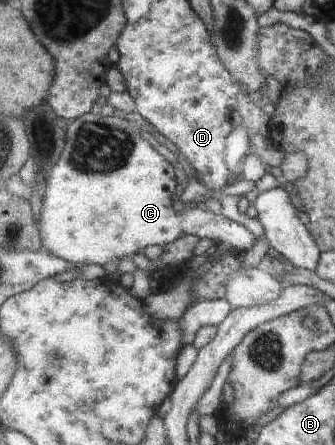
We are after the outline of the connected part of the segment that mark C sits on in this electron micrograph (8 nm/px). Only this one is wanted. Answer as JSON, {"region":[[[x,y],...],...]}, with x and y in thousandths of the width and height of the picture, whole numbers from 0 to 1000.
{"region":[[[263,254],[209,272],[206,288],[209,292],[200,292],[200,315],[194,317],[194,328],[179,355],[146,391],[140,391],[131,422],[116,427],[125,438],[125,458],[110,494],[116,519],[122,521],[122,537],[128,539],[128,557],[137,566],[149,564],[152,573],[176,575],[200,584],[215,598],[233,598],[233,602],[239,602],[245,596],[266,593],[310,598],[310,593],[322,593],[322,589],[334,589],[334,584],[355,589],[370,575],[400,573],[418,566],[418,562],[430,564],[430,557],[448,557],[448,553],[466,553],[466,548],[487,555],[493,548],[516,546],[522,539],[537,537],[543,521],[555,528],[585,528],[591,535],[624,535],[642,551],[663,548],[707,562],[722,562],[722,566],[746,562],[746,557],[764,548],[764,528],[752,526],[752,521],[722,508],[722,503],[710,503],[710,499],[693,497],[660,481],[645,483],[633,479],[630,470],[603,472],[600,465],[582,458],[555,463],[537,458],[525,438],[531,409],[525,409],[525,382],[519,382],[519,373],[513,373],[484,346],[475,346],[472,337],[454,333],[454,324],[412,297],[412,281],[406,276],[358,265],[352,256],[334,254],[322,261],[304,261]]]}

